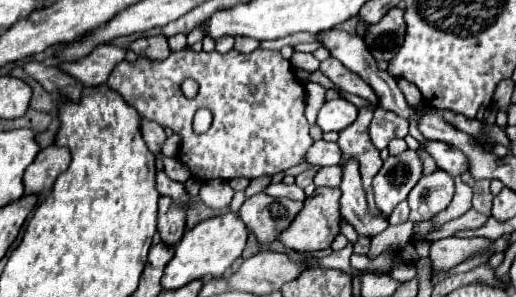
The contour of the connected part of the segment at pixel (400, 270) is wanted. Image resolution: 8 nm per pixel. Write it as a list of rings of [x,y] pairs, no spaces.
[[[397,265],[391,271],[391,277],[397,281],[411,281],[415,277],[415,265]]]

